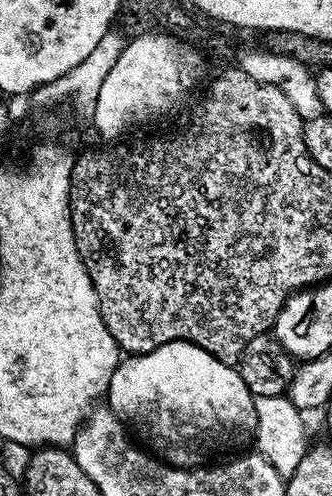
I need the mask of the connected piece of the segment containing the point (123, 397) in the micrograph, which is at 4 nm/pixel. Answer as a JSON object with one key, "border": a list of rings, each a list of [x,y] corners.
{"border":[[[170,341],[148,353],[124,356],[107,384],[105,405],[132,430],[140,429],[147,437],[155,436],[158,452],[170,464],[195,467],[207,459],[202,457],[218,449],[235,449],[254,438],[257,427],[255,399],[234,364],[217,359],[188,341]]]}

